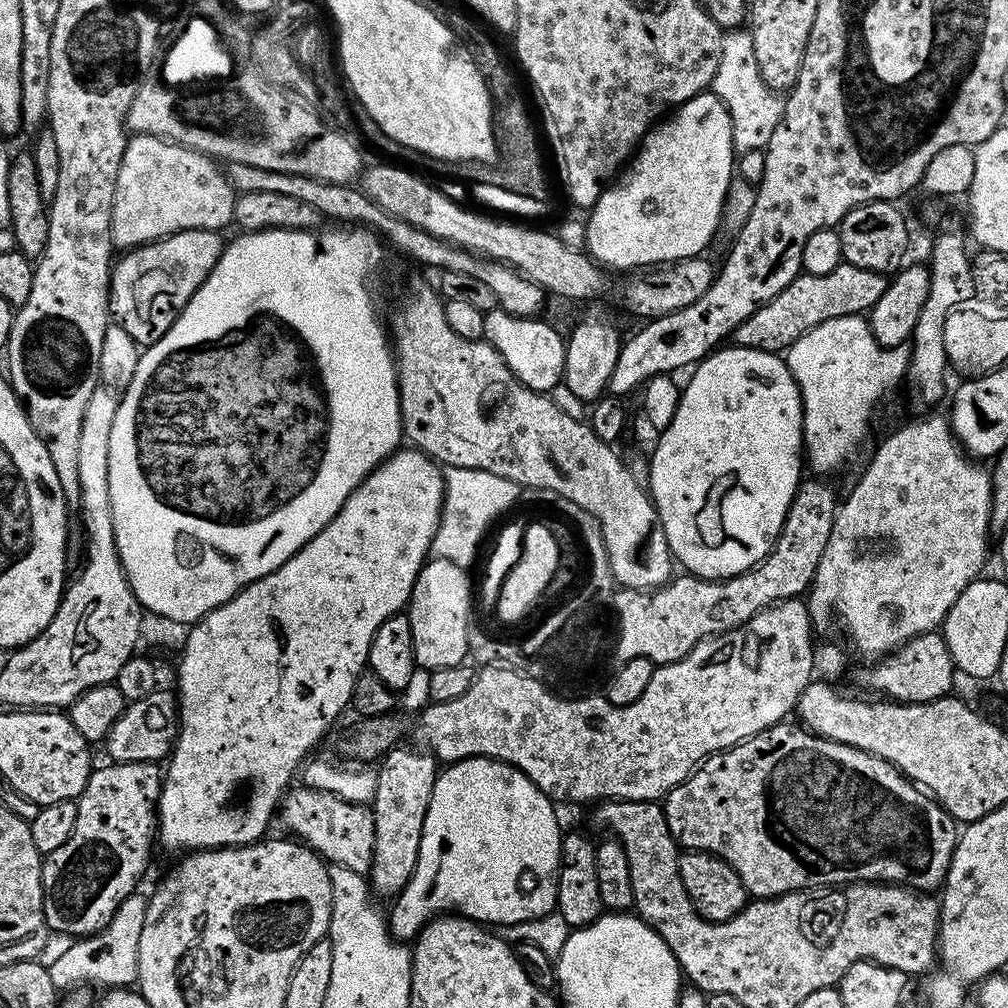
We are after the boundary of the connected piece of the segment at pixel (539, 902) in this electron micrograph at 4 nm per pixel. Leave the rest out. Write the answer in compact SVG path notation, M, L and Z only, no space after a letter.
M475 756L447 765L437 775L434 794L430 794L414 874L399 896L391 901L392 913L389 911L386 916L392 939L415 941L429 920L451 912L485 926L503 926L536 920L553 911L556 908L562 827L552 808L555 808L553 801L511 764Z

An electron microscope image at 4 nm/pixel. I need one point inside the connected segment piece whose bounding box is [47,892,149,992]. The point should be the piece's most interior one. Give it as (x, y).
(110, 957)

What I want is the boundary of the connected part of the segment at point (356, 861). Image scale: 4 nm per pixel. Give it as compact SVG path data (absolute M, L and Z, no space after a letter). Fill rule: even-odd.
M296 786L285 795L278 809L278 820L293 832L289 833L297 841L307 844L325 861L361 874L371 873L372 861L376 859L376 831L371 807L352 804L316 788Z

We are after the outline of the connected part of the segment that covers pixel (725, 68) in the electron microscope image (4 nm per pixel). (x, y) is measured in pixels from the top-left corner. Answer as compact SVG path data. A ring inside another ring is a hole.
M737 28L725 33L722 60L715 72L710 90L721 99L731 116L735 151L743 154L767 147L770 135L777 128L784 113L784 100L779 93L765 86L758 70L753 38L749 31Z

